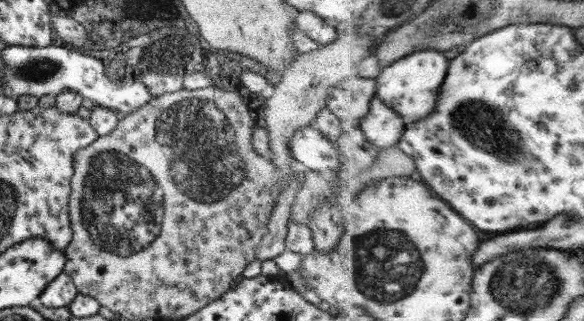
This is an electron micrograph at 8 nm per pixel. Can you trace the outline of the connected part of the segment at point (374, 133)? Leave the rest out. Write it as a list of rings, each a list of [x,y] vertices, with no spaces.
[[[377,96],[369,115],[361,121],[366,136],[374,145],[383,150],[399,144],[407,131],[405,116],[391,107],[382,97]]]

